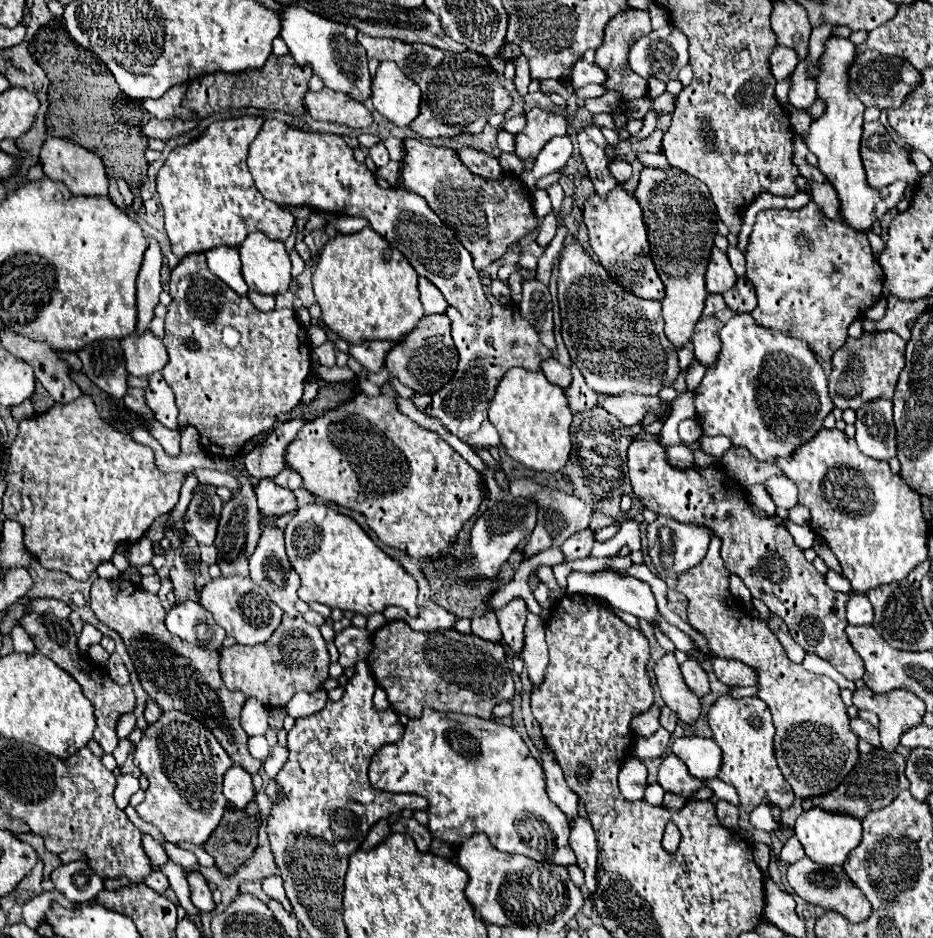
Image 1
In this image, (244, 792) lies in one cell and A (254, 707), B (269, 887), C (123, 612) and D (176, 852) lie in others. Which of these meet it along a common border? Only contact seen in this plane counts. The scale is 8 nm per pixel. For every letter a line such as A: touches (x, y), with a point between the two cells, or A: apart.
A: apart
B: apart
C: touches (243, 767)
D: apart

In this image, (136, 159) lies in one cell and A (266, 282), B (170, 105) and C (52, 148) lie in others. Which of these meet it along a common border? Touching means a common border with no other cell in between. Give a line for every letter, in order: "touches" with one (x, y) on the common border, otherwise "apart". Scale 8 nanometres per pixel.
A: apart
B: touches (146, 110)
C: touches (83, 147)

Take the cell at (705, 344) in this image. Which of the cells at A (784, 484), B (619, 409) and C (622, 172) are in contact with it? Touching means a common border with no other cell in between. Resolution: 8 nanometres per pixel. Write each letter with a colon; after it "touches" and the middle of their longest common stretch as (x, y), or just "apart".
A: apart
B: apart
C: apart

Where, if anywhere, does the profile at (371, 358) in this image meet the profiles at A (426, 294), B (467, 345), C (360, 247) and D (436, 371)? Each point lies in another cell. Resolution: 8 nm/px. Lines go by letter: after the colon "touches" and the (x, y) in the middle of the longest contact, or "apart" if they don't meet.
A: apart
B: apart
C: touches (367, 341)
D: touches (392, 347)

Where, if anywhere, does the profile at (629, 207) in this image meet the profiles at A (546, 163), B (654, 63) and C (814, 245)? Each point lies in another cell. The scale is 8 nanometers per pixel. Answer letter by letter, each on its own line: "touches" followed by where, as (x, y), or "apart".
A: apart
B: apart
C: apart

